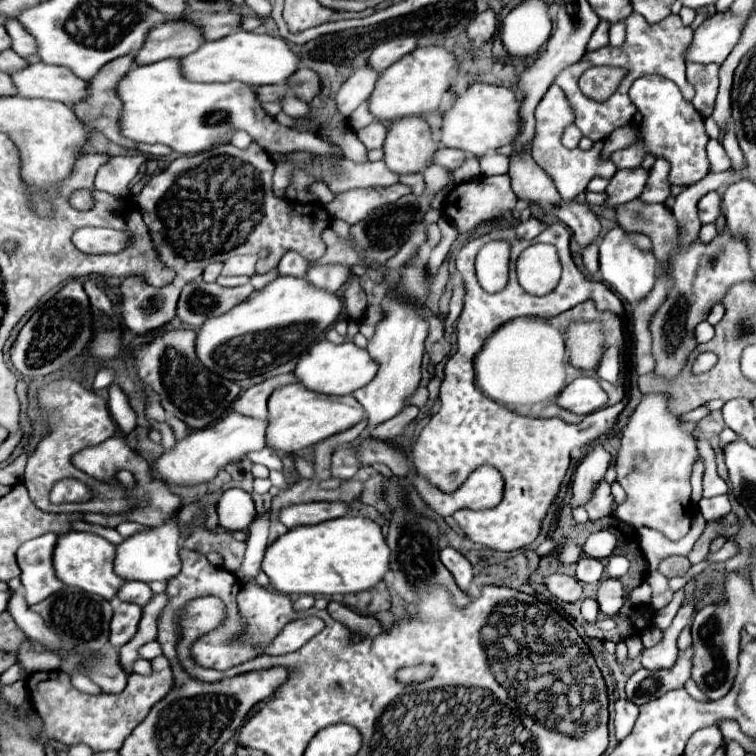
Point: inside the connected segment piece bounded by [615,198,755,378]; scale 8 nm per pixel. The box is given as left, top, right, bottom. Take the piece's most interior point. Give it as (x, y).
(703, 273)

